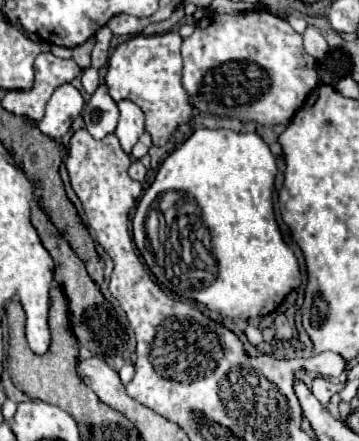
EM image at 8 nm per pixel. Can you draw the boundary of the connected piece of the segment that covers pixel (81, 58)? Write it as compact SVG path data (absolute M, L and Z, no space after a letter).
M88 38L84 44L80 44L80 46L74 48L74 62L76 62L80 68L86 68L86 66L90 64L92 46L94 46L94 38Z

